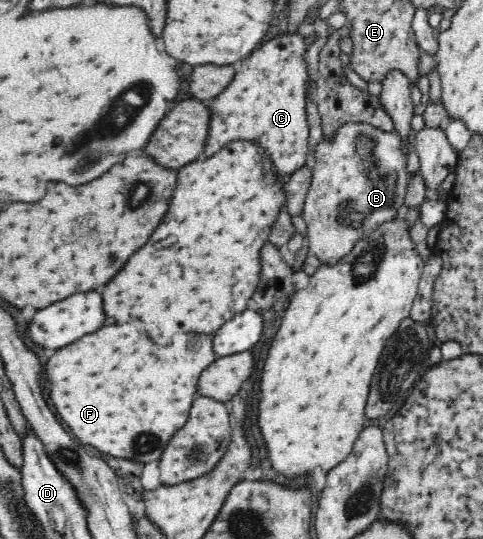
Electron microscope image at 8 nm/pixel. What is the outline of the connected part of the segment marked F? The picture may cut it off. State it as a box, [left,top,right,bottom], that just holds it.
[45,321,217,465]

